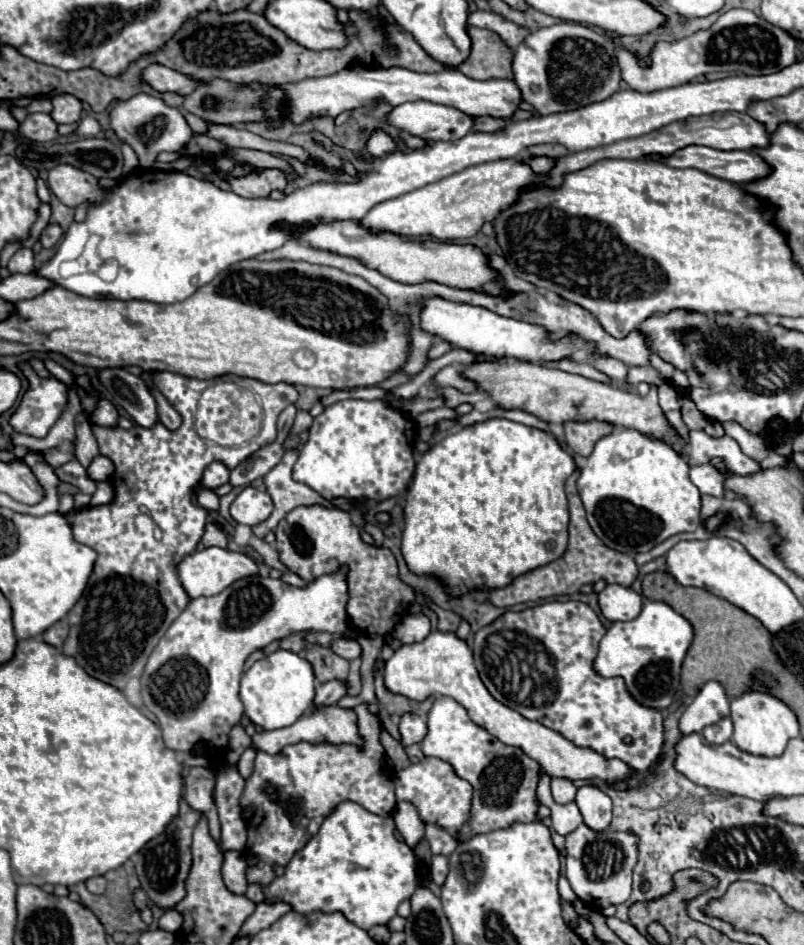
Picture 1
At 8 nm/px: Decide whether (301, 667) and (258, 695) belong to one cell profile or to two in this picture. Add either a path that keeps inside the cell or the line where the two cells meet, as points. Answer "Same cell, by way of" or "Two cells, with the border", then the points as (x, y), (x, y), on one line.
Same cell, by way of (299, 680)

